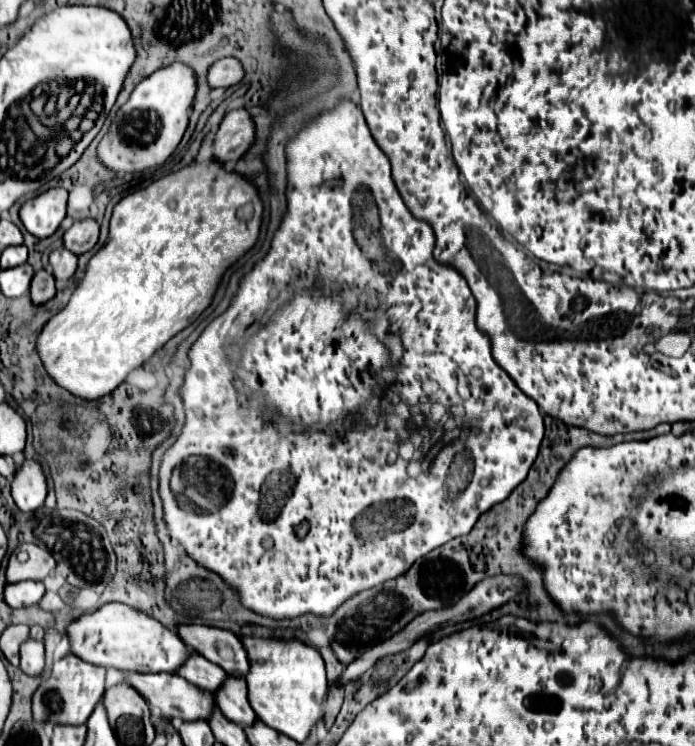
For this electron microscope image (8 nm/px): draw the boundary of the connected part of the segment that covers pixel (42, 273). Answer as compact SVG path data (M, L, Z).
M39 269L31 281L31 301L35 305L49 301L55 295L55 279L45 269Z

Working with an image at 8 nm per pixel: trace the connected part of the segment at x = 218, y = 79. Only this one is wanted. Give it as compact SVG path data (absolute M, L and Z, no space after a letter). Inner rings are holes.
M227 57L227 59L219 59L219 61L215 61L215 65L211 65L211 69L207 71L207 85L211 89L231 87L231 85L239 83L241 77L243 77L241 63L233 57Z

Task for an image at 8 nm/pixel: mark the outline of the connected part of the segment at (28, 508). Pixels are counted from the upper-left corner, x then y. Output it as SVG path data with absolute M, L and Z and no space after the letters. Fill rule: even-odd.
M23 461L11 481L11 493L15 505L23 513L33 513L43 507L47 497L47 483L37 461Z

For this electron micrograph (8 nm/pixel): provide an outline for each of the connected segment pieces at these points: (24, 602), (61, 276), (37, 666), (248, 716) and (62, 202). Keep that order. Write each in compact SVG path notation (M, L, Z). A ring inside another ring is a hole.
M23 581L23 583L9 583L5 587L5 603L11 607L29 607L37 605L45 595L45 585L39 581Z
M61 247L61 249L55 249L51 255L49 255L49 263L53 267L53 275L57 281L67 281L75 269L77 269L77 255L71 253L69 249Z
M29 637L23 645L21 645L21 669L27 675L39 675L43 671L45 665L45 657L43 657L43 641L35 641L33 637Z
M227 677L227 685L215 693L215 703L229 721L241 727L251 727L257 721L255 711L247 701L247 685L239 677Z
M55 187L41 193L39 197L25 201L19 211L19 217L31 235L45 239L53 235L59 223L63 221L65 205L67 205L67 191Z

